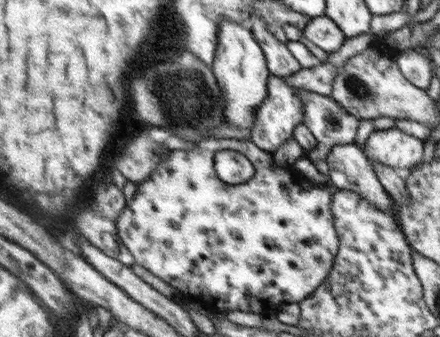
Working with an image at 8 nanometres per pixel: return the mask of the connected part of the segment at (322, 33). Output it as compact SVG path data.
M326 16L311 18L302 32L309 41L328 54L337 52L346 42L342 30Z

